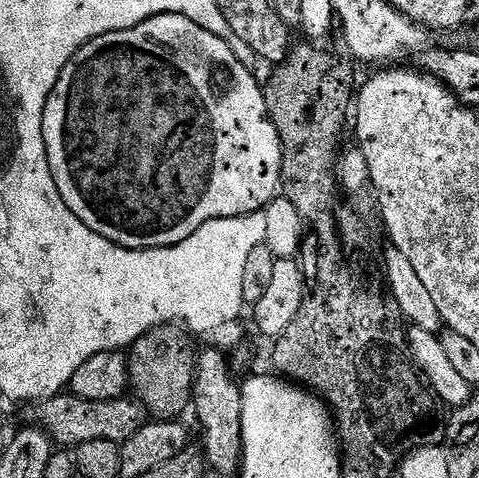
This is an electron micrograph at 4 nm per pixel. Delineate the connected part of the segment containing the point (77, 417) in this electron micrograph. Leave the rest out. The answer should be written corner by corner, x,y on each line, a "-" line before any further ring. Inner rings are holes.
60,393
54,399
40,402
34,411
34,422
46,431
58,446
60,443
63,446
60,448
63,449
74,449
85,441
102,439
121,445
126,439
133,437
133,433
137,433
137,429
141,429
149,419
143,406
131,397
113,401
85,401
70,393

